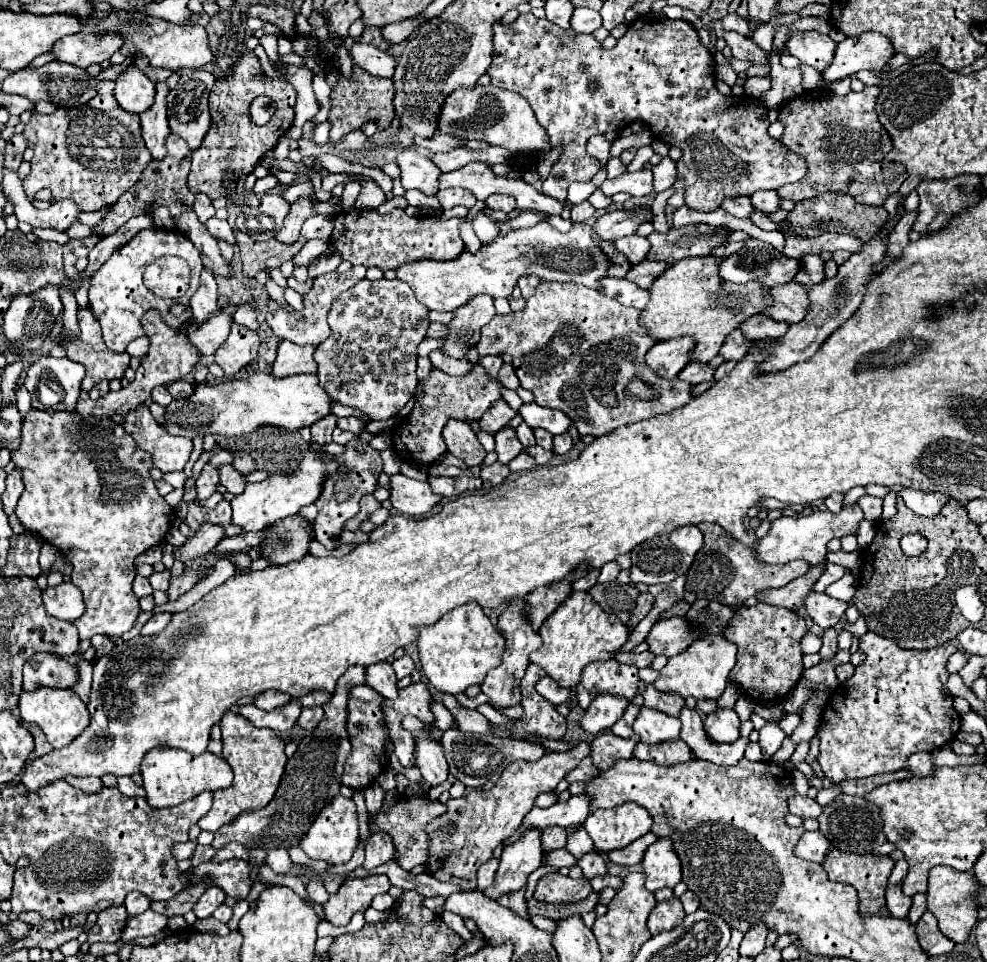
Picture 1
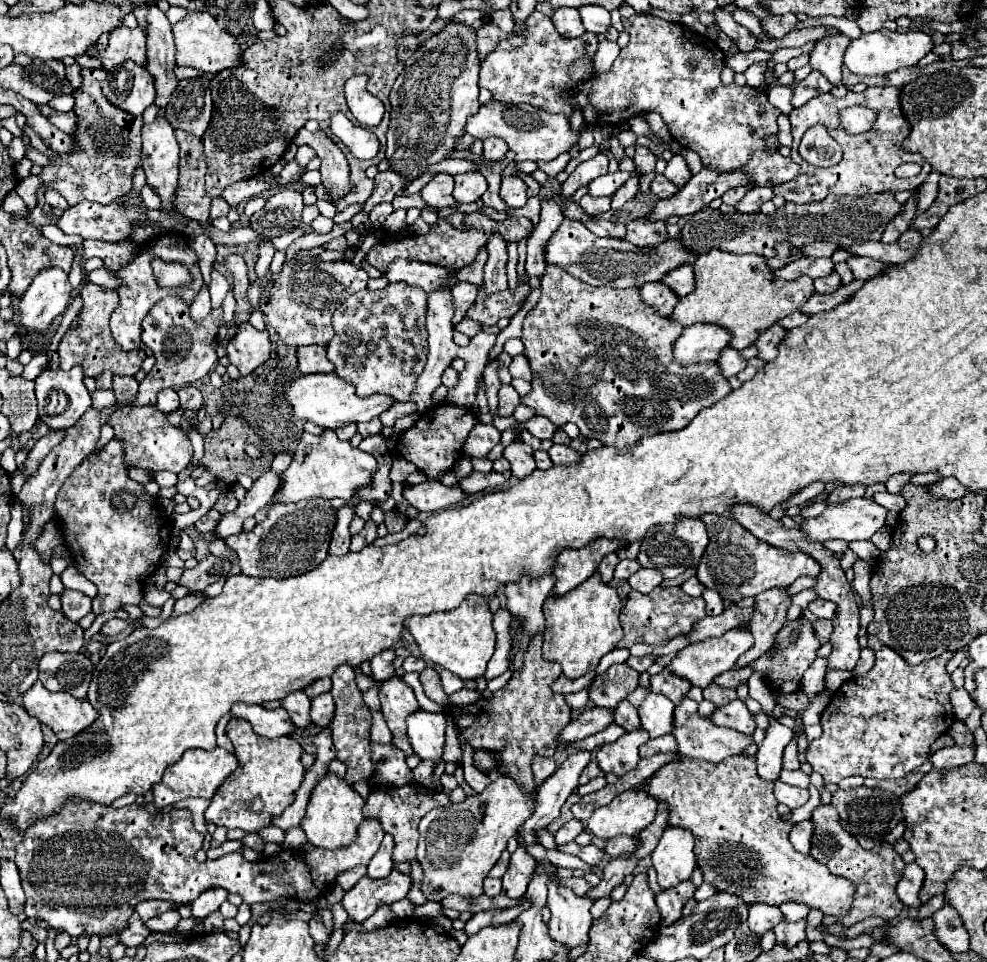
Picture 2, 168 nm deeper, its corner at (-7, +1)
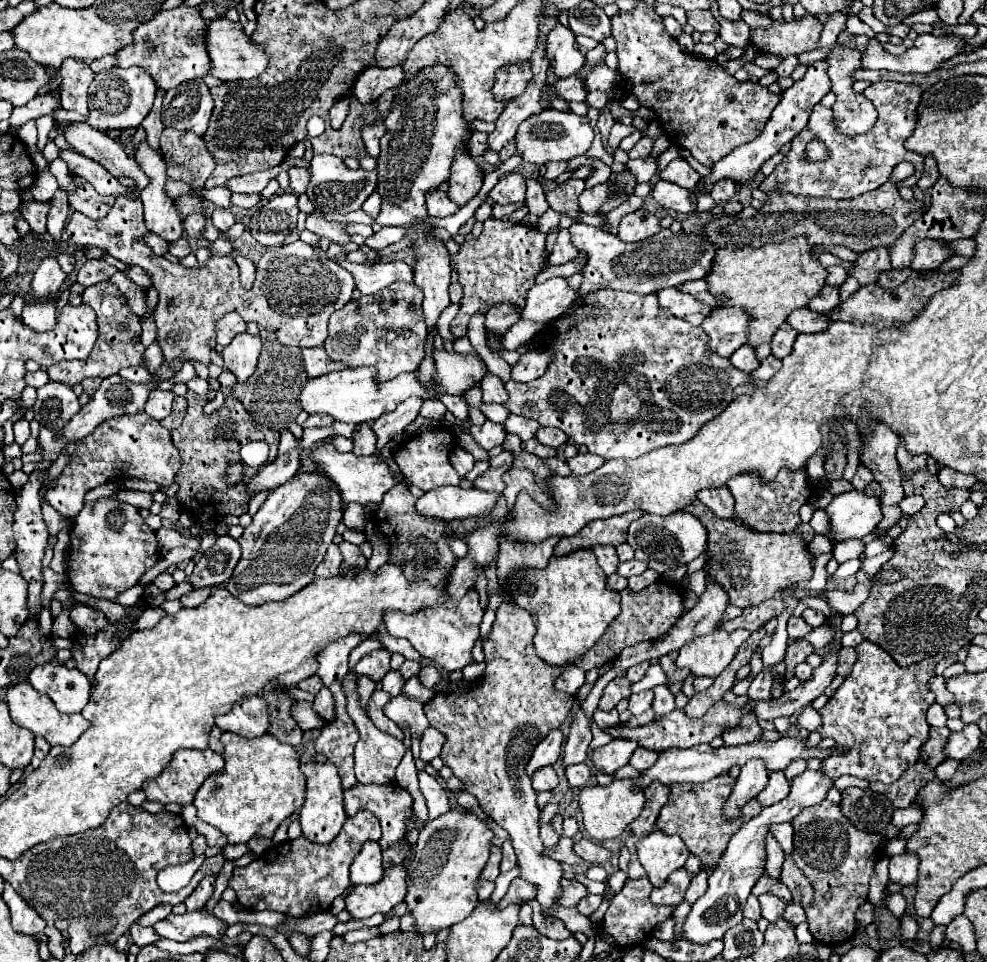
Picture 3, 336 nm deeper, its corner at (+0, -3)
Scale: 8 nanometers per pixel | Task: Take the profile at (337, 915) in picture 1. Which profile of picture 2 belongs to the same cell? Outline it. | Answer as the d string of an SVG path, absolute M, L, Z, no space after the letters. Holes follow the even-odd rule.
M396 869L384 879L370 879L364 875L350 891L346 891L342 905L348 917L356 923L364 923L378 907L378 901L394 903L408 895L410 875L398 873Z

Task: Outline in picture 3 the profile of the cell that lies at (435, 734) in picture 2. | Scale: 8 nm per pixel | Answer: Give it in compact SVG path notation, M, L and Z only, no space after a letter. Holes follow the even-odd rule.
M405 695L391 697L389 703L385 705L385 715L393 719L397 725L407 727L411 735L421 737L421 733L429 727L429 721L423 713L423 703Z

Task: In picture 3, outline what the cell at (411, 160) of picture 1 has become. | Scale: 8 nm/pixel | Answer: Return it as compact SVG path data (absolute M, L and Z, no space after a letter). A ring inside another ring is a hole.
M437 189L433 191L433 195L429 195L427 199L427 209L429 209L429 215L431 217L447 217L447 215L453 215L459 211L459 205L453 203L445 191Z

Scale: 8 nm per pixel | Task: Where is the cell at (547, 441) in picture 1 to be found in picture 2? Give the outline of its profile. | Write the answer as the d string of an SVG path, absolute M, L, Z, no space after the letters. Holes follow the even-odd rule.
M542 415L530 419L530 423L526 423L524 427L538 439L552 439L552 435L556 431L556 425L550 419L544 419Z

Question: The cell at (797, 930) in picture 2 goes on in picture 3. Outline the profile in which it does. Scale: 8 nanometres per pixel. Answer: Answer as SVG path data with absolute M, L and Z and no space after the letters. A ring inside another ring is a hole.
M765 893L765 895L761 895L759 897L759 903L761 903L761 909L763 909L763 917L769 921L769 923L775 923L779 917L781 917L781 913L783 913L783 909L785 909L785 901L781 901L779 897L775 897L775 895L771 895L771 893Z

